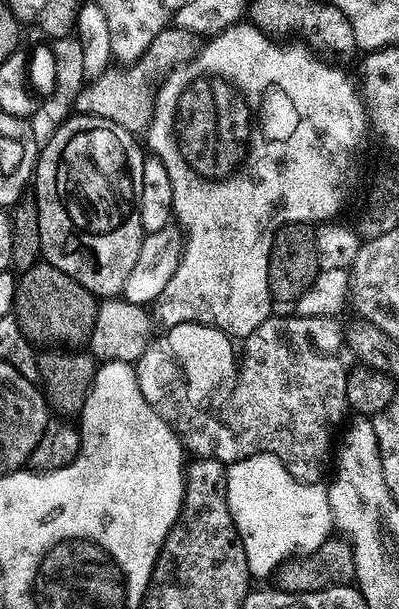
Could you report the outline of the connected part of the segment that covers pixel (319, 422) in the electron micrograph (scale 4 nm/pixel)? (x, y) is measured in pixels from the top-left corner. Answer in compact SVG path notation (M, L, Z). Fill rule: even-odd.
M271 315L264 323L260 323L260 327L256 327L256 331L252 331L252 335L244 339L243 345L246 346L243 349L241 346L240 349L238 378L232 395L216 415L206 420L205 429L193 430L192 435L198 441L188 445L188 449L198 457L215 457L223 463L239 461L257 453L274 453L300 483L317 485L323 480L326 468L327 473L331 468L336 434L343 424L342 416L348 413L348 369L337 358L337 353L344 344L344 333L334 323L327 323L321 317L289 316Z

